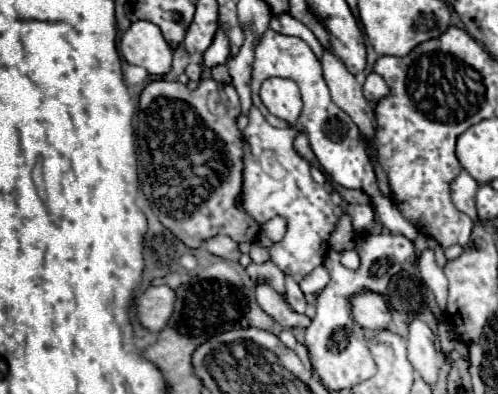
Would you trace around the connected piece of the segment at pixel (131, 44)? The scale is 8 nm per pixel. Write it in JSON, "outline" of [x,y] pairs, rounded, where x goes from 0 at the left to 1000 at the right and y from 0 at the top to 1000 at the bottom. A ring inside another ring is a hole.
{"outline":[[[275,51],[243,91],[239,132],[259,162],[287,168],[307,193],[327,193],[343,173],[343,122],[311,61]]]}

